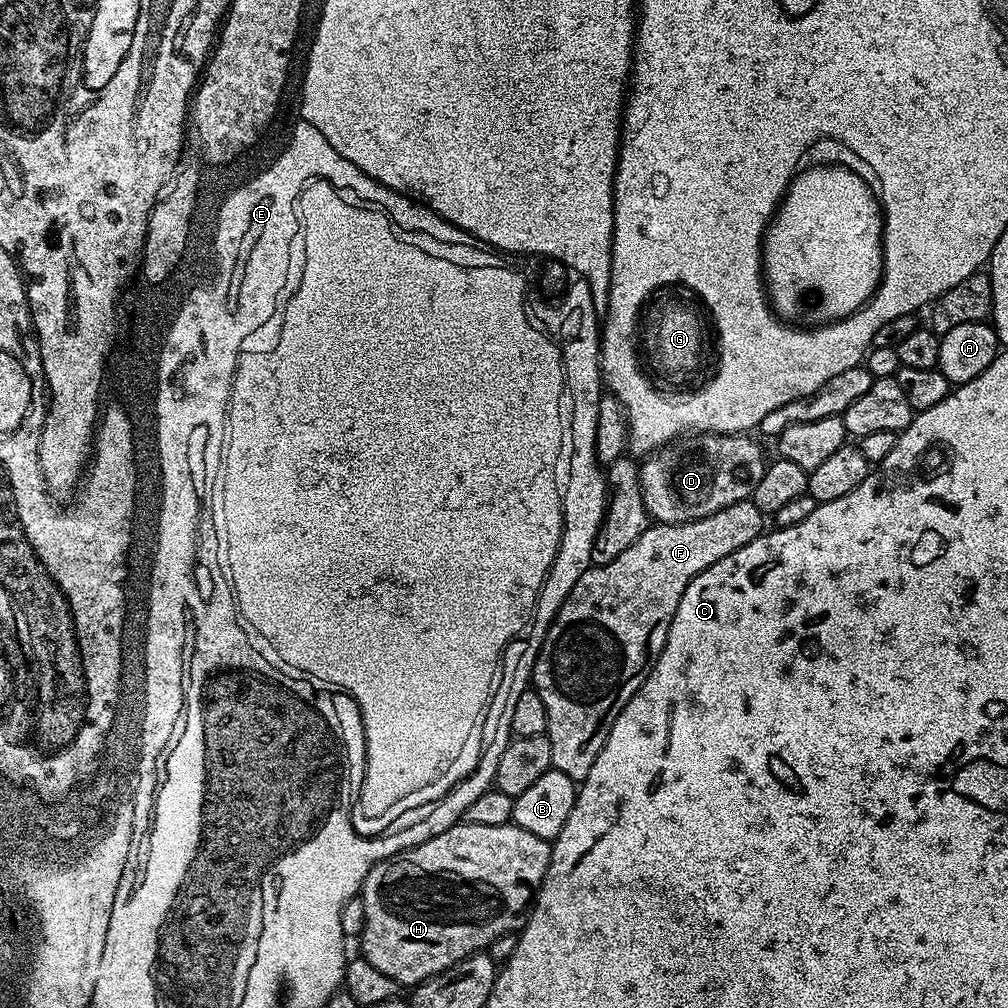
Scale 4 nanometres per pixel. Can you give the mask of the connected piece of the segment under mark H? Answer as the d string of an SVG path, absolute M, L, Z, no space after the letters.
M461 822L418 846L378 862L366 874L362 885L365 926L358 937L359 951L375 970L389 975L401 986L415 986L437 976L467 956L487 950L494 938L521 927L522 917L548 875L551 853L549 841L516 823L474 826Z

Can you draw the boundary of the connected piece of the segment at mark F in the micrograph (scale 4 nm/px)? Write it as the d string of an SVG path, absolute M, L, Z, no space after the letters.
M749 498L742 502L734 502L734 506L726 506L714 514L710 514L706 518L698 518L694 522L653 523L640 535L638 542L634 542L634 546L622 550L622 554L618 554L618 558L615 558L614 561L607 562L605 565L588 567L578 578L578 582L574 582L570 594L558 604L556 614L554 612L551 617L548 631L544 633L544 640L540 643L540 652L532 663L530 684L542 698L542 706L546 706L546 718L548 719L546 735L550 742L553 769L568 775L575 782L582 782L586 778L586 774L590 774L590 766L594 762L594 758L598 758L598 754L610 734L610 726L614 726L614 718L618 718L618 714L622 714L622 706L626 706L626 702L630 702L630 698L634 698L634 694L640 689L642 682L646 682L650 670L656 664L666 634L670 630L670 622L682 602L682 594L686 590L686 586L690 586L690 582L694 582L694 578L698 578L698 574L702 574L702 570L706 570L710 566L714 566L714 562L726 558L726 554L734 554L734 550L742 550L742 546L746 546L746 542L754 542L754 538L758 538L765 531L764 520L766 520L765 513L760 512L758 506L754 506L754 502Z

